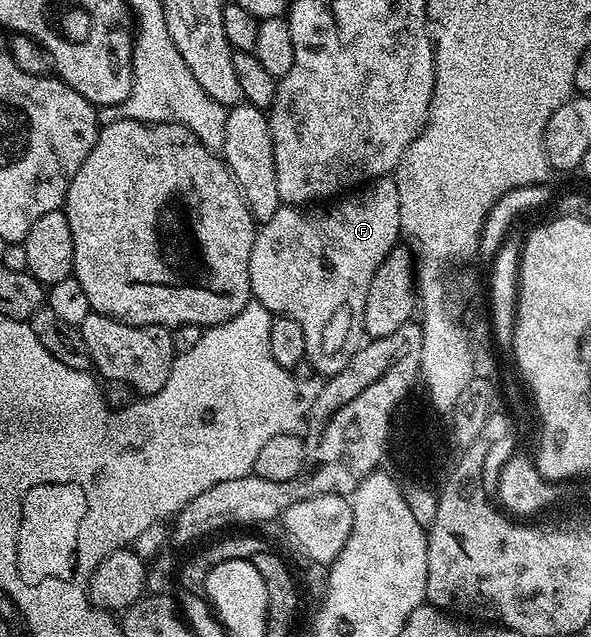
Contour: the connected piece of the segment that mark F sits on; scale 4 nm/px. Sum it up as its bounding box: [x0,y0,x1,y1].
[249,176,402,379]

